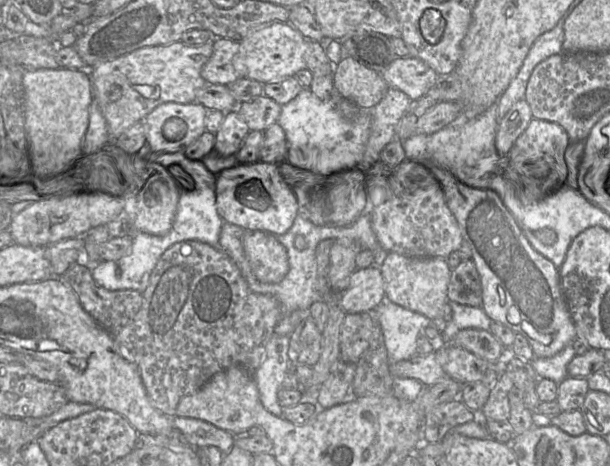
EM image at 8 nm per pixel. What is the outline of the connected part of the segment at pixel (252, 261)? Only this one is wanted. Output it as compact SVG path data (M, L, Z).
M245 231L243 249L252 272L260 282L279 283L287 275L287 253L275 235L262 231Z

